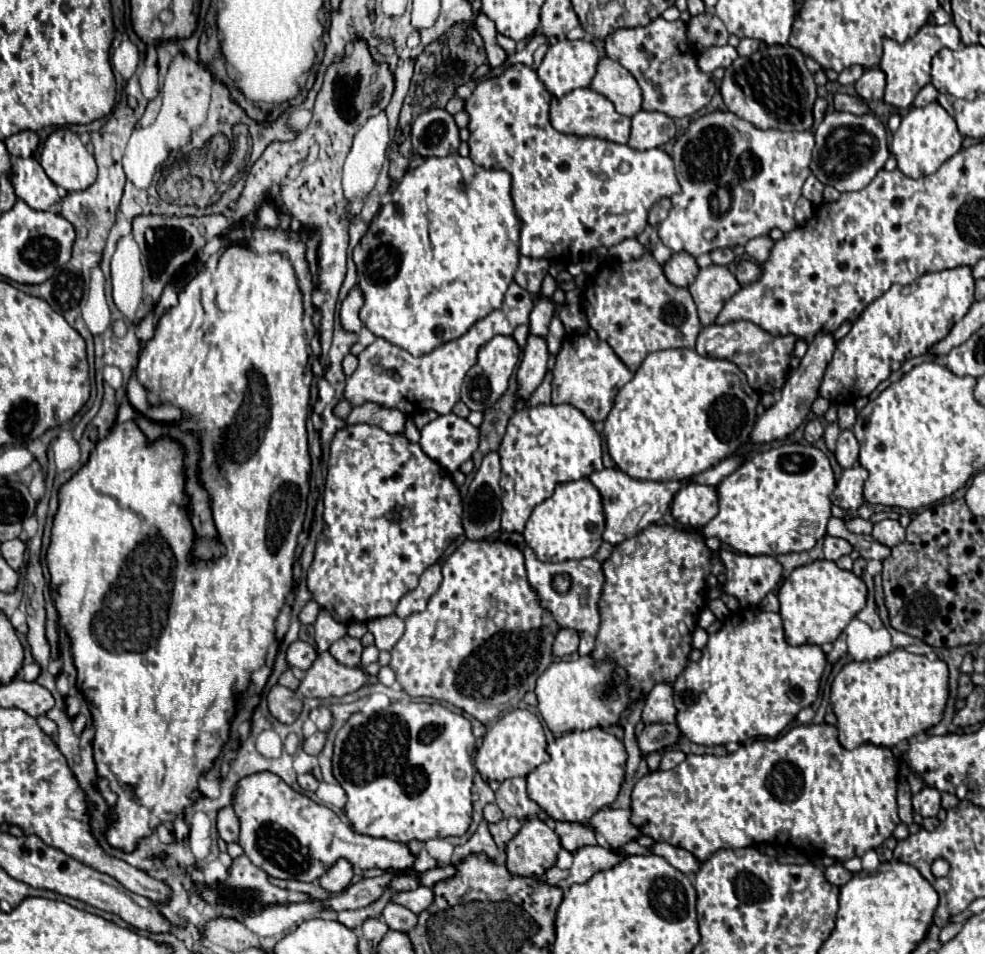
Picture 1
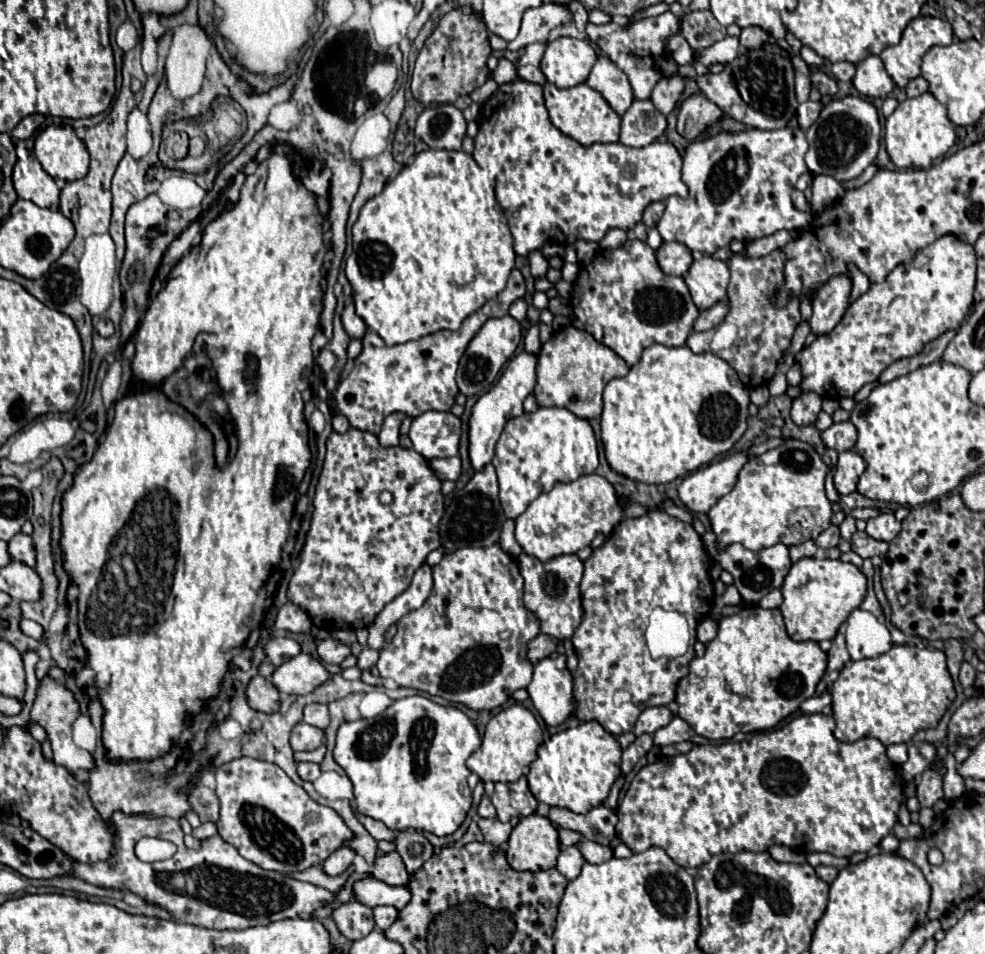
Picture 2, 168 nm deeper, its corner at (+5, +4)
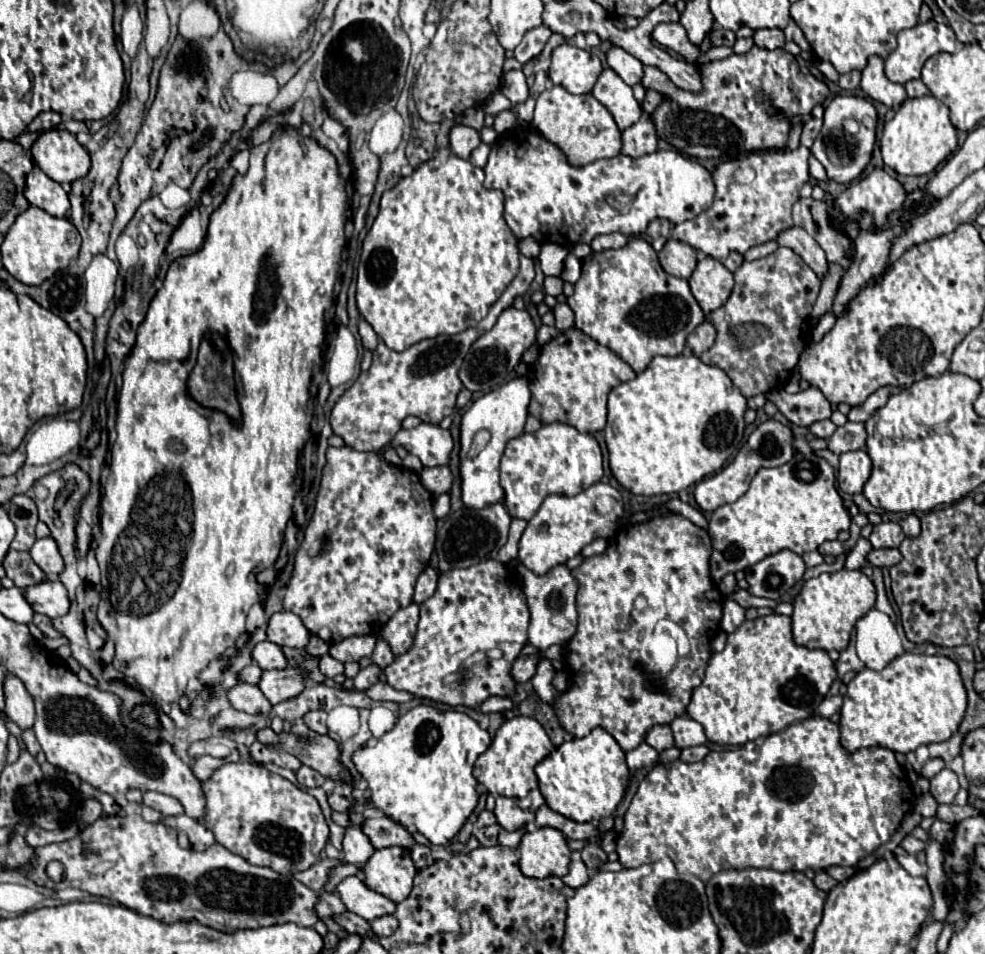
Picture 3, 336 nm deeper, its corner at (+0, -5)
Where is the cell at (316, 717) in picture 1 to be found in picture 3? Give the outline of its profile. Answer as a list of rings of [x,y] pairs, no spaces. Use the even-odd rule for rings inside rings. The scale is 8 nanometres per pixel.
[[[311,710],[311,712],[307,712],[307,714],[303,716],[303,720],[305,720],[305,724],[307,724],[311,730],[315,730],[315,732],[319,732],[319,734],[327,734],[327,724],[325,724],[327,712],[325,712],[325,710]]]

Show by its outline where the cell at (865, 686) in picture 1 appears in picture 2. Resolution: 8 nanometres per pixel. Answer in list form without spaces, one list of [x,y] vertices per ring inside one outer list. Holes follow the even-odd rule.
[[[892,645],[888,653],[872,659],[848,661],[832,685],[832,715],[836,721],[836,739],[842,743],[854,743],[862,737],[876,737],[884,745],[908,743],[920,729],[932,729],[954,701],[950,673],[946,669],[946,655],[938,649],[918,649],[910,645]]]

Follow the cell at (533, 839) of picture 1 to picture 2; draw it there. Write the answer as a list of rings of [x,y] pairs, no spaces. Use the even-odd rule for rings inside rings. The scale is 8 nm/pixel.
[[[534,813],[520,819],[514,827],[508,839],[506,859],[516,871],[550,869],[556,867],[556,857],[560,853],[558,845],[560,841],[556,827],[548,817]]]

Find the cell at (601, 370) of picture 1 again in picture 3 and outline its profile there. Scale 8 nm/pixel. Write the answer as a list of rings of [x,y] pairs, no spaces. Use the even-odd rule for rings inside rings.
[[[573,326],[541,346],[537,362],[529,366],[529,414],[539,418],[541,424],[561,422],[577,428],[583,434],[601,432],[607,420],[607,394],[611,388],[633,378],[635,372],[629,364]]]

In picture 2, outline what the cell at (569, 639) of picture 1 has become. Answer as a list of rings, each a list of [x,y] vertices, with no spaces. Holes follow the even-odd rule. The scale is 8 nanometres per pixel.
[[[538,635],[536,639],[532,639],[530,641],[530,645],[528,645],[528,659],[536,665],[540,659],[544,659],[544,657],[548,657],[548,655],[552,655],[554,651],[556,651],[556,647],[558,647],[558,639],[552,639],[552,635]]]

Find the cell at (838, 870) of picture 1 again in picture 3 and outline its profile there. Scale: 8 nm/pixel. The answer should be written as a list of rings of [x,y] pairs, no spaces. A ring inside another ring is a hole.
[[[817,872],[815,878],[813,878],[813,882],[815,882],[815,886],[817,886],[819,890],[823,890],[823,892],[829,892],[829,890],[837,884],[827,872]]]

